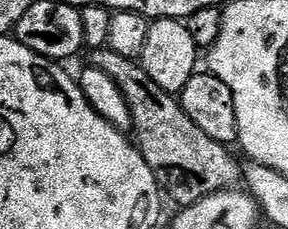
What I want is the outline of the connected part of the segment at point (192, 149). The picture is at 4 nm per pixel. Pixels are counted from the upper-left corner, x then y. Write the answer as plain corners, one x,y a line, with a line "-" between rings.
108,46
91,52
90,58
91,67
102,69
102,73
122,89
122,97
126,97
126,105
130,105
134,142
167,198
169,195
180,203
176,205
185,208
214,193
235,188
241,182
241,160
235,159
225,144
206,137
206,133
186,117
179,98
171,91
158,89
150,73
146,73
137,60
122,57
122,53
114,53

